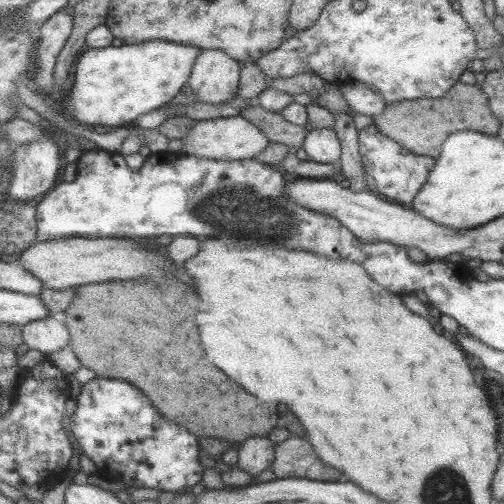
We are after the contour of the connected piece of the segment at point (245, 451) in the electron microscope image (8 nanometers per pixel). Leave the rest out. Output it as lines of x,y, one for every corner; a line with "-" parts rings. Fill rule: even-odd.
252,436
235,446
238,461
235,468
245,471
255,477
272,465
274,459
274,445
266,437

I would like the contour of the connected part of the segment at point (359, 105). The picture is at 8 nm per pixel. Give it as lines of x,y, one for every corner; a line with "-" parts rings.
340,84
338,91
346,101
348,107
361,115
381,114
385,108
385,102
375,90
371,90
365,85

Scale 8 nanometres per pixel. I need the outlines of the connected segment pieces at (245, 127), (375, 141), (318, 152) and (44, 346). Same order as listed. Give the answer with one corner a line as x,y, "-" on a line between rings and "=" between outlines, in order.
239,115
196,121
181,141
183,144
180,146
180,154
220,161
256,158
260,151
270,143
265,134
=
372,124
356,131
356,135
364,172
373,179
376,193
389,201
408,206
417,191
427,182
435,158
427,158
403,148
388,136
381,134
=
315,128
307,132
301,147
307,161
323,164
340,160
340,142
332,128
=
60,316
43,318
24,325
23,336
25,344
45,355
67,347
71,340
69,327

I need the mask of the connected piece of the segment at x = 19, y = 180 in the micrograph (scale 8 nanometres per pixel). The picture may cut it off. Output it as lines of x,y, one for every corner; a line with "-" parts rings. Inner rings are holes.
46,133
42,140
18,145
10,199
40,203
57,186
61,170
61,150

